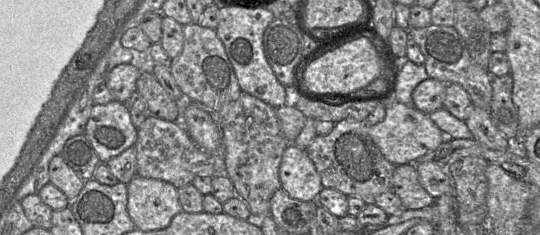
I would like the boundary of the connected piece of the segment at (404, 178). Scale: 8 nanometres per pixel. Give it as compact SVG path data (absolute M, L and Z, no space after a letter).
M415 164L395 166L391 191L400 198L406 210L422 209L431 206L435 201L420 184Z

